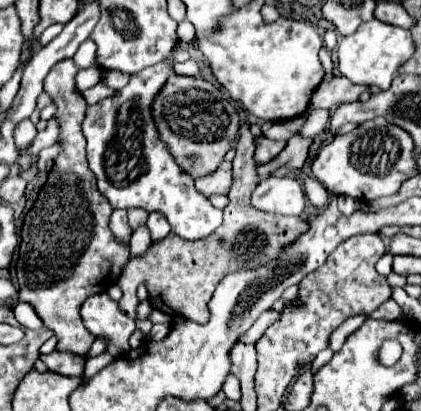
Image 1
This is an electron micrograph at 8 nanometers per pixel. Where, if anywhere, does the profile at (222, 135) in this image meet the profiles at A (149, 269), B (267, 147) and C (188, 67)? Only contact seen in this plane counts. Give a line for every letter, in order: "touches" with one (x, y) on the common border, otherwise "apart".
A: touches (238, 133)
B: apart
C: touches (184, 74)

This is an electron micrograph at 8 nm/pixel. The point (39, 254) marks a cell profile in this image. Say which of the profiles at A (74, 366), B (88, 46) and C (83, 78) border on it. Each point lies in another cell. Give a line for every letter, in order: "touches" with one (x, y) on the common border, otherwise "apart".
A: touches (70, 352)
B: touches (75, 64)
C: touches (75, 83)

